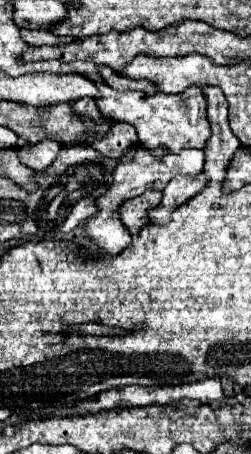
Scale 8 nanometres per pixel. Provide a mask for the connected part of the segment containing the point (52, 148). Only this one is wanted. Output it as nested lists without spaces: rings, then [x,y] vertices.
[[[43,140],[41,144],[23,146],[17,150],[21,162],[33,170],[49,168],[57,158],[57,152],[59,152],[59,144],[55,140]]]

